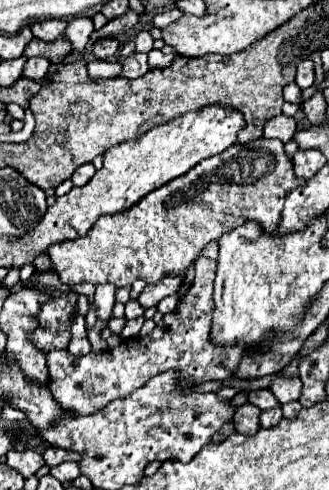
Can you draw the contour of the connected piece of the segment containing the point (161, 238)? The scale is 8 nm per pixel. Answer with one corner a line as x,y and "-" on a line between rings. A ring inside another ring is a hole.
258,138
252,144
234,144
222,154
198,162
186,174
150,192
130,210
114,216
102,216
84,238
66,240
50,246
48,256
54,264
56,274
60,276
60,282
68,286
76,286
82,282
90,282
94,286
98,286
100,282
114,282
116,288
132,286
136,280
156,284
170,274
184,276
206,244
218,240
222,234
228,234
230,230
246,224
248,220
258,220
262,232
276,232
286,194
302,186
302,180
296,178
292,160
286,156
282,146
284,144
280,140
266,138

